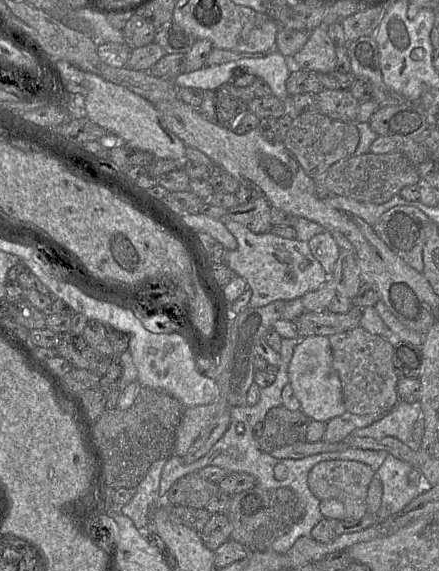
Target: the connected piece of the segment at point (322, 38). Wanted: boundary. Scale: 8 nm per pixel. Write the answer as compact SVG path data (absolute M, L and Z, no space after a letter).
M319 26L309 33L304 47L294 55L295 68L317 73L330 73L337 68L336 46L326 28Z

